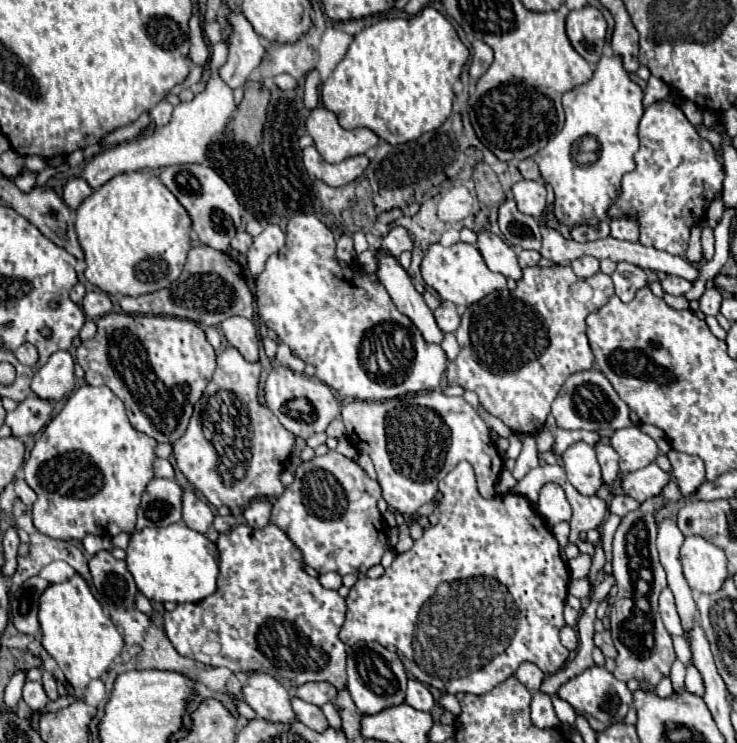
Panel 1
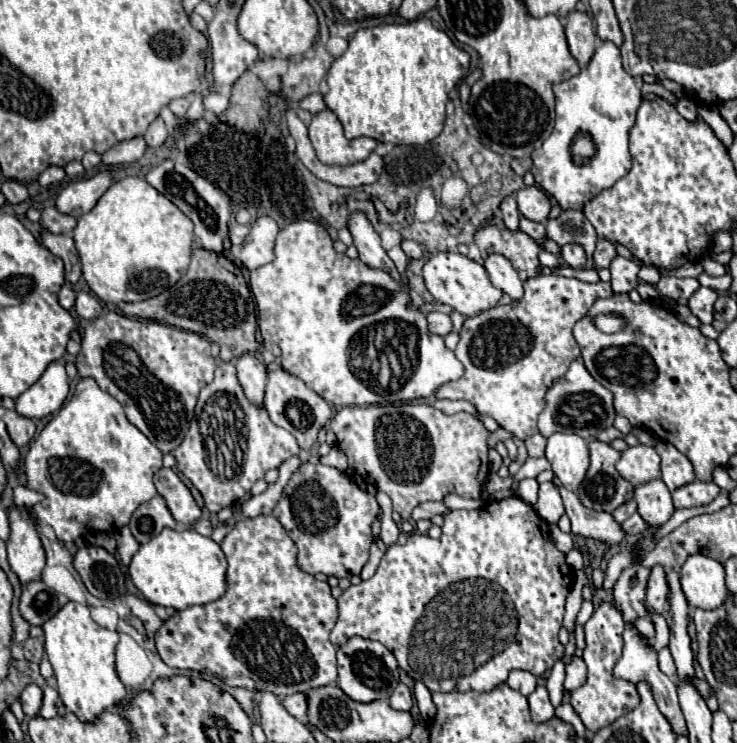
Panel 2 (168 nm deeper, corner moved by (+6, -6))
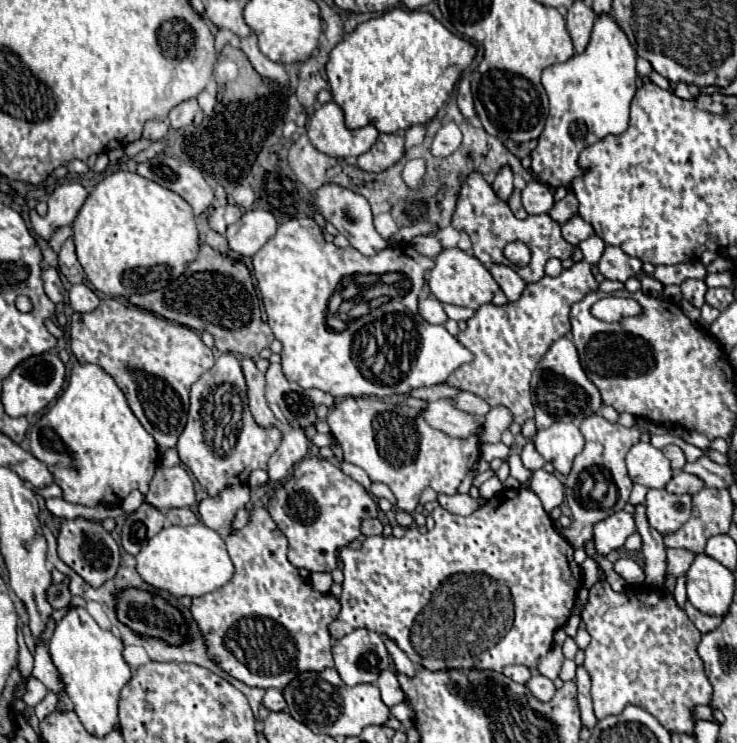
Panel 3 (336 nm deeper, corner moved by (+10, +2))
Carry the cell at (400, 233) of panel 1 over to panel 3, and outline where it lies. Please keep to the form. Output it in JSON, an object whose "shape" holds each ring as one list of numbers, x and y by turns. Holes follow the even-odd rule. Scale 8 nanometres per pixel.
{"shape":[[418,235,412,239,412,245,416,247,416,251,420,251,422,255,432,257,432,259,436,259,436,255,440,255,440,251,444,249,442,243,438,241,438,237,434,237,434,235]]}

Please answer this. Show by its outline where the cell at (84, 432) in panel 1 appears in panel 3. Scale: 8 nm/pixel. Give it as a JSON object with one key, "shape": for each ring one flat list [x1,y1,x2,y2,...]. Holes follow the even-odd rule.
{"shape":[[76,363,72,367,68,387,30,429,30,451,52,471,54,481,62,487,66,501,88,507,100,503,120,505,134,489,146,493,160,459,154,437,140,425,122,389,102,367,96,367,92,363]]}

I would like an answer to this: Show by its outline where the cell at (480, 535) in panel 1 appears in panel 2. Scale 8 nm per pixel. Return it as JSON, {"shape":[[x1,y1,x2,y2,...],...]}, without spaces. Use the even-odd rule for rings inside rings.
{"shape":[[508,497,504,501,492,501,492,511,488,507,466,511,466,509,456,509,444,515,444,525,442,525,442,535,438,539,430,539,428,535,422,533,412,533,408,535,408,541,404,547,400,545,390,545,386,555,380,561,380,567,376,569,374,577,368,581,362,581,358,585,350,585,342,597,338,599,338,621,336,627,330,633,330,641,340,647,352,637,362,637,362,639,374,639,386,645,394,655,400,665,414,681,422,681,432,693,448,693,452,689,458,691,492,691,498,685,506,683,508,673,512,669,524,669,530,671,532,675,540,677,546,671,552,669,552,665,564,655,564,647,558,641,558,631,562,627,562,617,564,617,564,603,566,603,566,593,570,591,570,583,574,571,568,567,564,561,564,553,556,549,556,545,550,541,548,535,548,523,544,523,538,513,524,503,520,497]]}

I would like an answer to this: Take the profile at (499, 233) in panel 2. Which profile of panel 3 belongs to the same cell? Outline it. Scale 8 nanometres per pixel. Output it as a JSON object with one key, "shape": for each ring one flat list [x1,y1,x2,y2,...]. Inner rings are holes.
{"shape":[[472,171,472,175,466,177,466,181,462,183,460,195,458,195,458,203,456,203,456,211,452,215,452,227,458,231,466,231,472,239,472,249,474,255,488,267,492,263,502,263,502,265,512,265,506,257,504,257,504,247,510,241,522,241,532,249,532,261,526,267,516,267,512,265,512,269,526,281,526,283,536,283,544,277,544,265,548,259,558,257,558,259,568,259,574,253,574,247,564,241,564,237,560,235,560,223,556,223,550,215,534,215,534,217,526,217,526,219,516,219,514,213,510,211,508,203,502,201,492,187,488,185,488,181,484,179,484,175]]}

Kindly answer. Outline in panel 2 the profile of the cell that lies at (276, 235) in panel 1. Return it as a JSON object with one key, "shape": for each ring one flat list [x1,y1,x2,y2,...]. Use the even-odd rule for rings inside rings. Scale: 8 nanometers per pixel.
{"shape":[[260,217,252,225,252,229,250,229,248,237,244,239,244,243,242,245,234,245,230,251,250,271,254,271,256,267,260,267,260,265,264,265,264,263,274,259,272,247,274,247,276,235,278,235,276,221,272,217]]}

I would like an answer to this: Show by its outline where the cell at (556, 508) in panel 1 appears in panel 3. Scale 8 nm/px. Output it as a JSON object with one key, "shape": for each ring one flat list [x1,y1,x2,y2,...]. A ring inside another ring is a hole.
{"shape":[[544,469,534,471,530,479,530,489,538,495,544,509,550,513,554,507,558,507,564,501,564,485]]}

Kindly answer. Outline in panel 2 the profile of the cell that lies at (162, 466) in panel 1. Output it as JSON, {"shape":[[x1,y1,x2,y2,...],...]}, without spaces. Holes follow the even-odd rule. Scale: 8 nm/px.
{"shape":[[162,467,154,475,154,485,158,493,166,499,166,505,170,507,172,517,178,523,192,525,194,521,200,519,200,507,196,505,190,489,180,481,180,477,172,469]]}

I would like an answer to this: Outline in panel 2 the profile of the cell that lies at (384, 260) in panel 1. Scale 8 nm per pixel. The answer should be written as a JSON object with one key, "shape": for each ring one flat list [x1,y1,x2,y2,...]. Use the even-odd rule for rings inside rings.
{"shape":[[354,213,350,217,350,227,348,229,350,229,352,237,354,237,354,245,356,245,358,253,360,253,360,257,362,257,362,263,366,263,368,267,376,267,376,269,386,271,396,281,402,279,396,265,392,263,388,253,382,249,378,233,372,229,370,221,362,213]]}

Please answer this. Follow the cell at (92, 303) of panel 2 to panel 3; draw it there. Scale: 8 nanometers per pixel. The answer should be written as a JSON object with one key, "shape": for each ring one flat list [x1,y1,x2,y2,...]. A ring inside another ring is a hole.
{"shape":[[78,283,78,285,72,285,70,291,68,291,68,297,70,297,70,307,78,313,90,313,98,307,100,299,96,297,96,293,84,285,84,283]]}

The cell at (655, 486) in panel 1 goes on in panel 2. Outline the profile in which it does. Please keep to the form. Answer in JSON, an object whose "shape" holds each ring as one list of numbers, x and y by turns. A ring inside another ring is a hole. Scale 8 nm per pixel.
{"shape":[[652,479,640,487,634,487,634,501,638,503,638,513,648,525,660,527,674,513,670,491,662,479]]}

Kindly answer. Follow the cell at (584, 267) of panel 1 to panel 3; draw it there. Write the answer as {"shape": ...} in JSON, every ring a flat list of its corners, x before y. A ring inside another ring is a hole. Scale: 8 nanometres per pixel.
{"shape":[[574,215,568,223,562,225,562,235,564,235,564,239,568,243,578,245,580,241,588,239,590,235,594,235,594,229,584,219,580,219,580,215]]}

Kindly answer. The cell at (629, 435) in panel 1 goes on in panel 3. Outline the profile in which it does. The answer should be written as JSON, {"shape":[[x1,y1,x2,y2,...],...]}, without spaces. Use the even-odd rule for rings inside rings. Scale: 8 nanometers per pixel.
{"shape":[[636,443,626,455,626,467,630,479,648,489,662,489,672,479,666,455,650,443]]}

